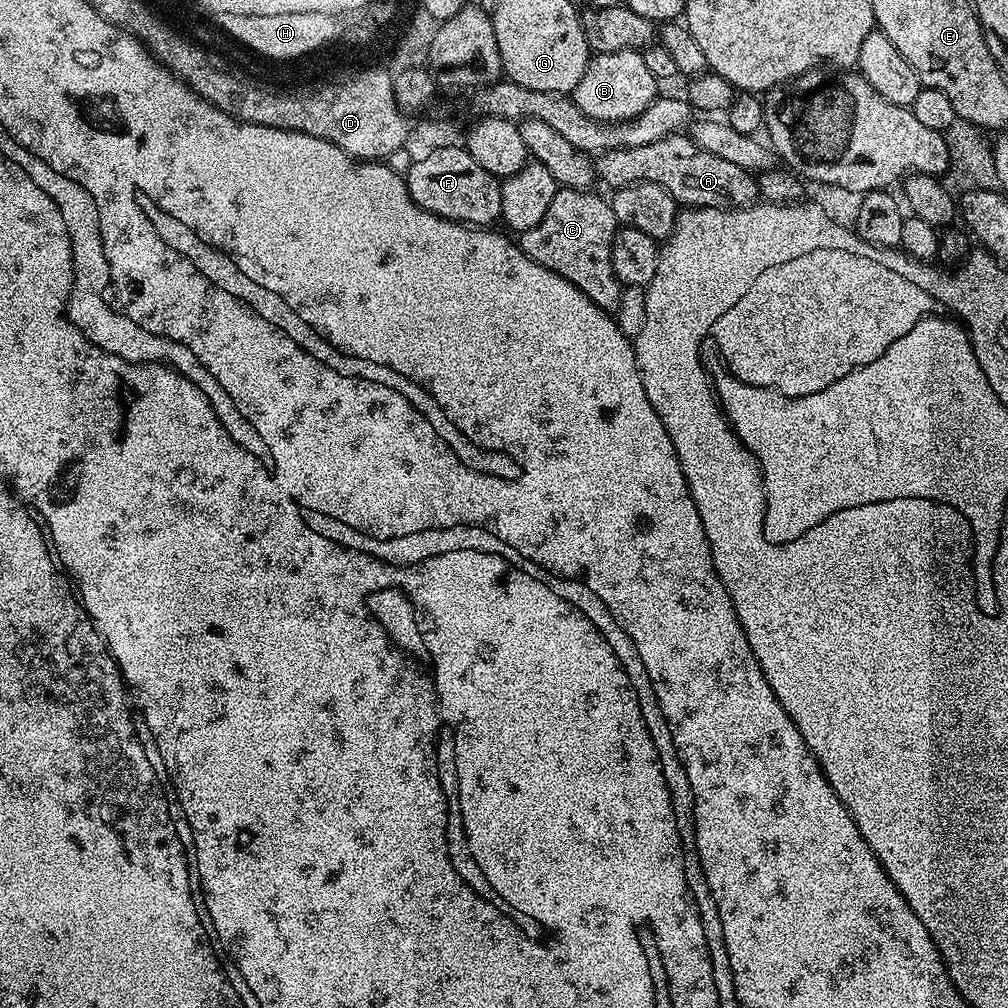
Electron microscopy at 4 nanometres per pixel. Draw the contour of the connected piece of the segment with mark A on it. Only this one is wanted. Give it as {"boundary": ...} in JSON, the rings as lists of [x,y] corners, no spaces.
{"boundary":[[[684,134],[664,136],[658,142],[646,142],[644,146],[629,148],[612,148],[609,152],[599,153],[595,157],[594,167],[597,177],[609,184],[609,189],[624,188],[628,184],[640,184],[643,180],[662,186],[676,199],[677,205],[688,208],[746,208],[757,203],[760,186],[757,177],[747,172],[742,166],[734,166],[734,162],[726,162],[726,158],[718,158],[718,154],[710,154],[702,150],[692,139]]]}

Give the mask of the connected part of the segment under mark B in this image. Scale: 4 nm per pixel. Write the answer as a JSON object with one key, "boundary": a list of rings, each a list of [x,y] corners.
{"boundary":[[[631,48],[617,52],[598,52],[589,59],[582,82],[570,93],[570,99],[590,118],[603,124],[618,124],[641,116],[657,99],[658,82],[644,61],[643,51]]]}

